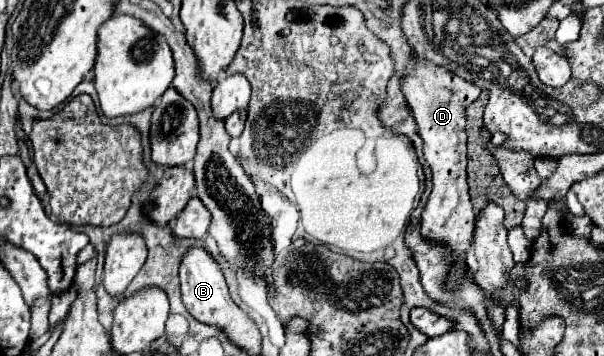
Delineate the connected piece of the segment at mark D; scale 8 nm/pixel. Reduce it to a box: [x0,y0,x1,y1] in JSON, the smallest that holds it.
[402,58,480,260]

